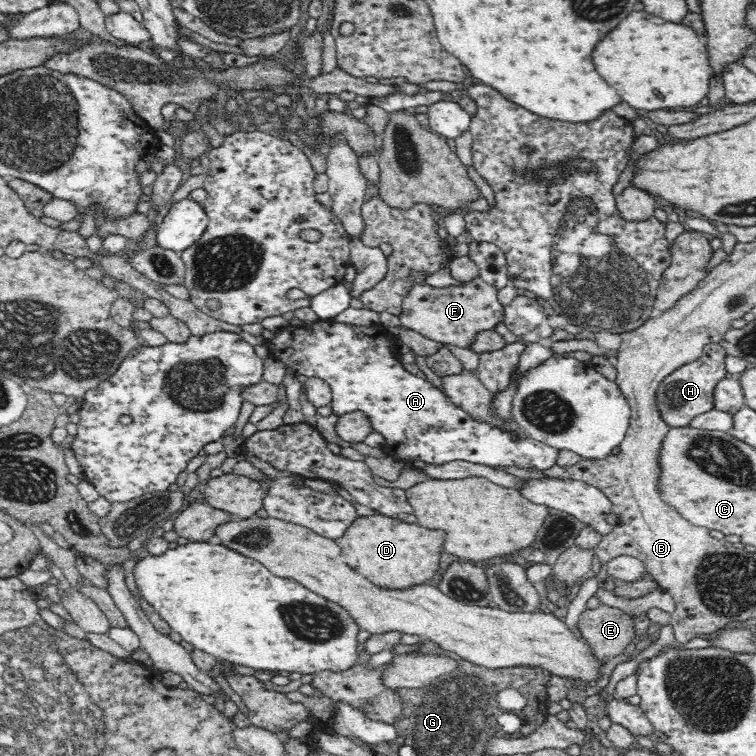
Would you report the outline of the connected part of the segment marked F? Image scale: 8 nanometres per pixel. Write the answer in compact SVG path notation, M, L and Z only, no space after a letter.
M476 277L465 282L464 286L433 288L427 283L418 283L410 289L399 314L401 328L409 328L435 340L468 348L474 342L474 336L482 330L492 330L495 324L502 322L504 307L498 303L497 288Z

